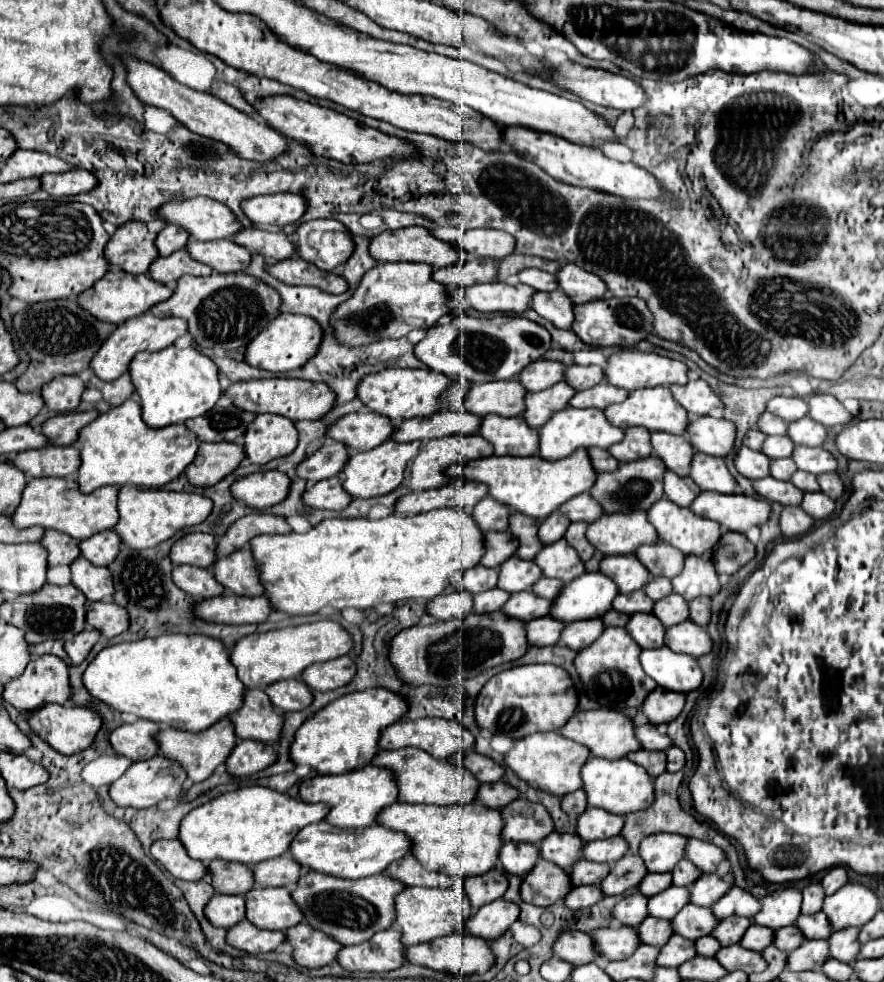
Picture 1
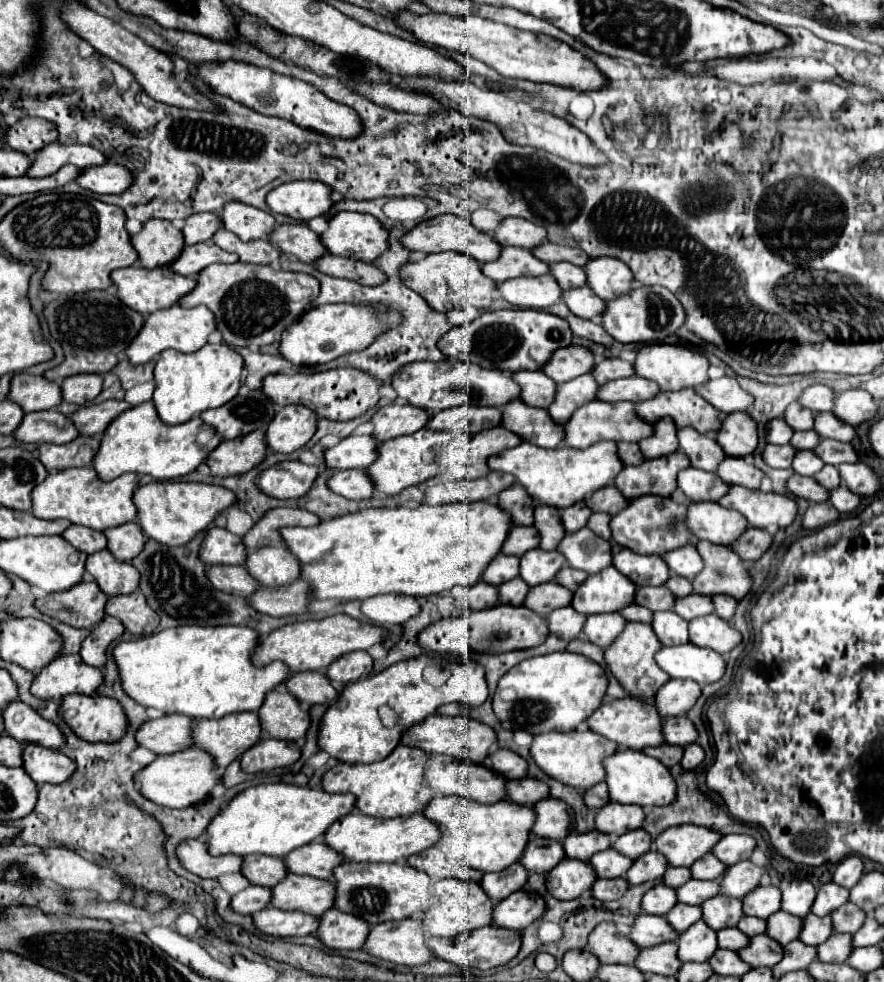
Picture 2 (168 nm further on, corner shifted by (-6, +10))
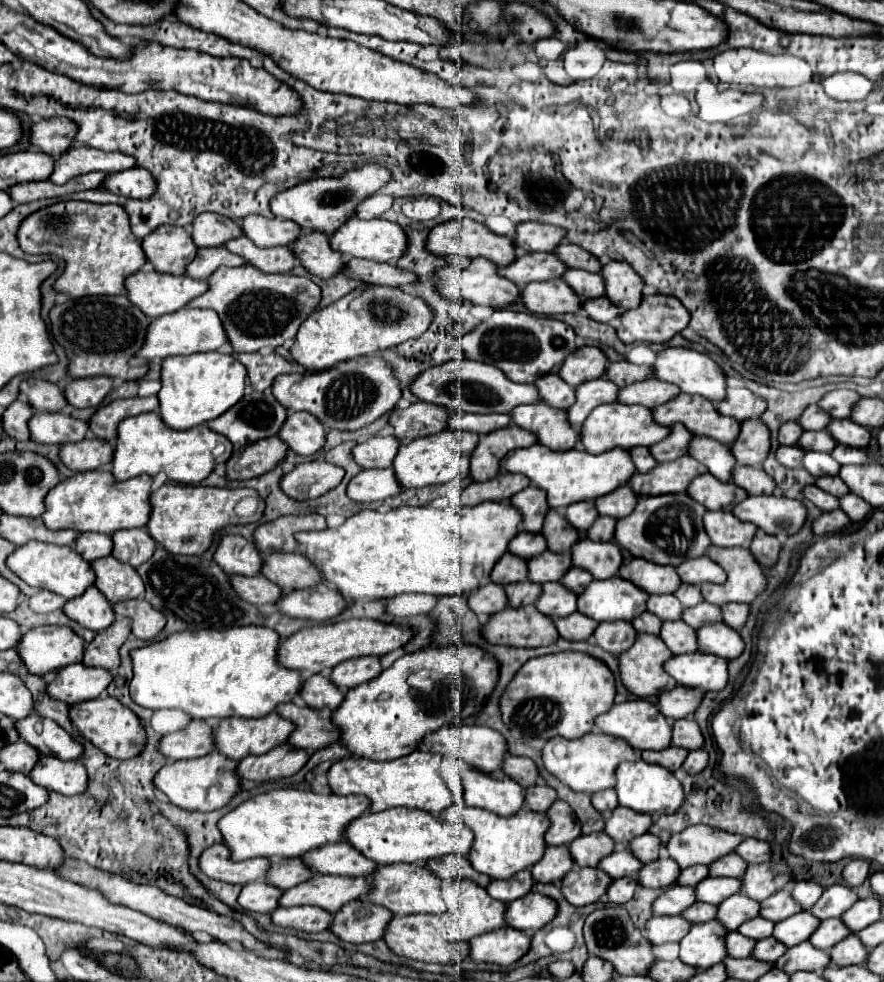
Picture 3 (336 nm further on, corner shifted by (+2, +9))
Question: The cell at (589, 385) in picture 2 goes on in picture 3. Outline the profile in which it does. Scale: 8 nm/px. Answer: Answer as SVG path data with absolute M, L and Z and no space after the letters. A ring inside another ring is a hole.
M596 378L596 380L584 382L582 386L578 386L576 388L576 404L572 408L568 408L570 424L574 428L578 428L590 416L590 410L594 410L594 406L616 402L618 390L620 388L614 386L612 382L606 382L606 378Z

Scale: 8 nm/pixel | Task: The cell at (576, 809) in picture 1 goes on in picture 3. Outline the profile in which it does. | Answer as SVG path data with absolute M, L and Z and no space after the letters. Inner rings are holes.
M610 788L610 790L602 790L602 792L598 792L598 794L594 794L592 796L592 804L594 804L594 808L598 810L598 812L602 812L602 814L608 814L608 812L612 812L618 804L616 804L616 794L614 794L614 790Z

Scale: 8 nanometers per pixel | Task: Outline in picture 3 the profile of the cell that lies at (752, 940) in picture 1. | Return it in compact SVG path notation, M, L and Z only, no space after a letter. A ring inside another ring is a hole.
M808 910L794 914L792 918L786 918L774 926L774 938L780 940L786 946L796 946L798 942L806 942L810 934L818 928L818 918L814 918Z

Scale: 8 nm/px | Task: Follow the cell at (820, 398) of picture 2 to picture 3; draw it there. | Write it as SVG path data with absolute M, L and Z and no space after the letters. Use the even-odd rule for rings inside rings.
M832 390L824 394L820 404L832 418L850 418L850 410L854 410L854 402L858 402L858 398L862 396L854 390Z

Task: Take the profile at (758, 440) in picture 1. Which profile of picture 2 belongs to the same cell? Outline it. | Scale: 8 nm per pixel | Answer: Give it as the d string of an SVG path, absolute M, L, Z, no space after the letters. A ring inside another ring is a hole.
M774 419L770 421L770 425L766 425L766 441L774 443L774 445L786 445L792 437L792 429L782 421L782 419Z

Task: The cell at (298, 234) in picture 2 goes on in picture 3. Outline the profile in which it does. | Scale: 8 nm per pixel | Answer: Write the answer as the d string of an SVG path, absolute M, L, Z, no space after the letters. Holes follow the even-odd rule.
M306 230L302 238L292 244L300 264L318 278L332 278L346 270L346 260L340 252L330 248L328 236L316 230Z

